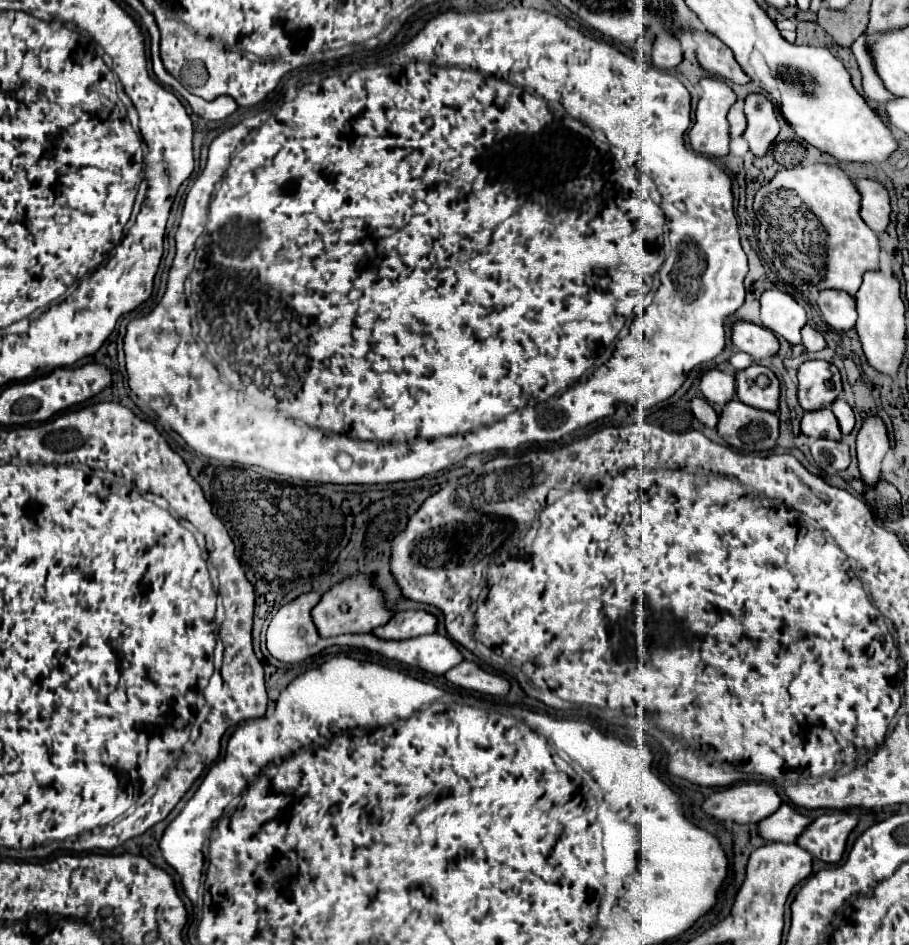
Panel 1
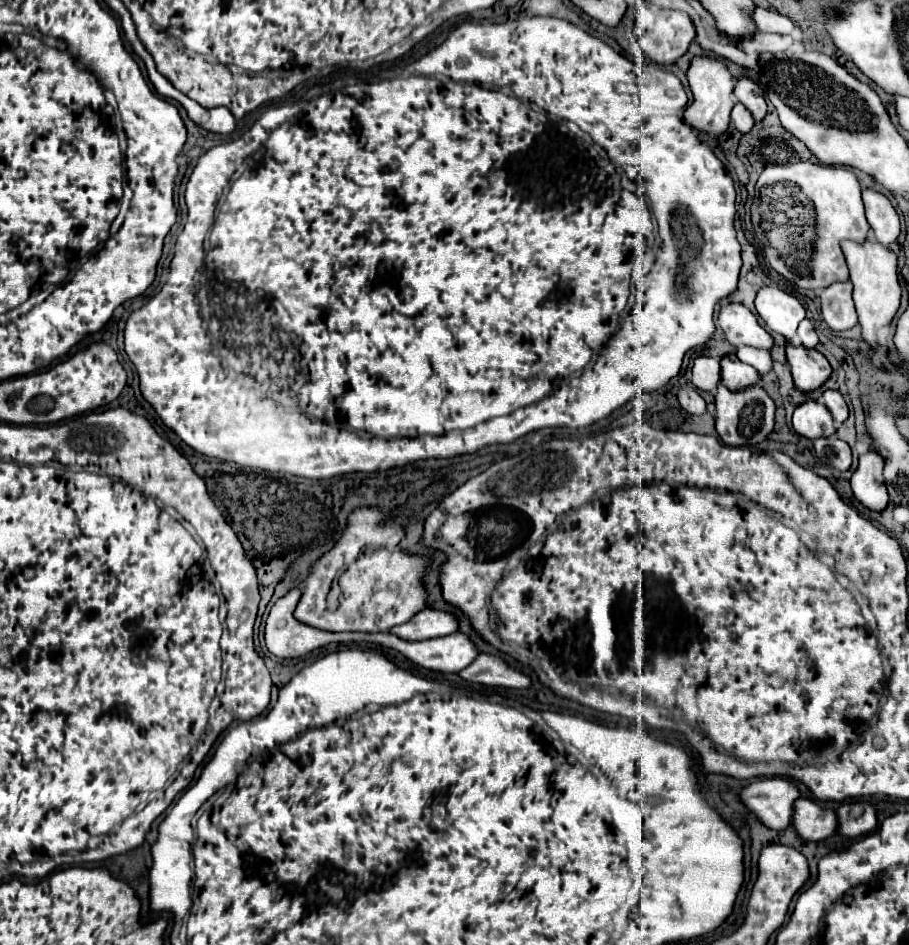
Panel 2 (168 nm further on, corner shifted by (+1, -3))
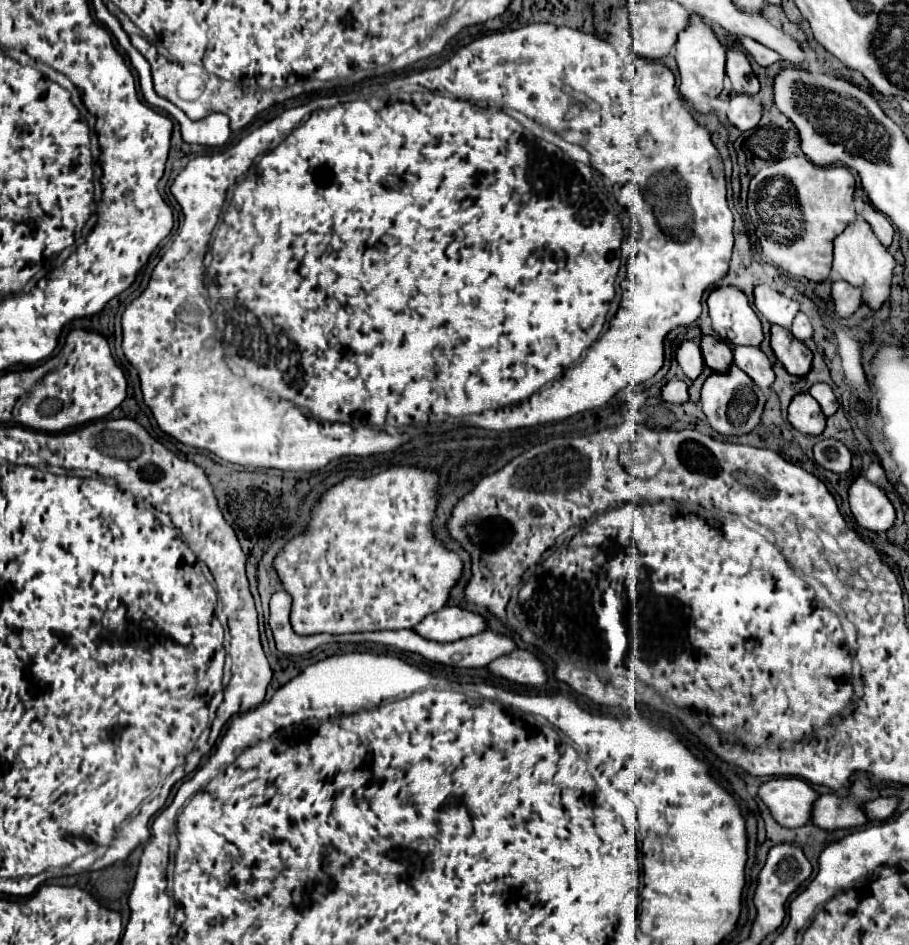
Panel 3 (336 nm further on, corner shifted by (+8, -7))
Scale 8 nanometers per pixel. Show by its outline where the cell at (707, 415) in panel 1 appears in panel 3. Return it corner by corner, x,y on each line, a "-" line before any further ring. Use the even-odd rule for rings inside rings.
672,379
670,383
664,385
664,389
662,389
662,399
668,401
668,403
674,403
674,405
684,405
684,403
688,403
690,397
688,397
686,383
680,381
680,379

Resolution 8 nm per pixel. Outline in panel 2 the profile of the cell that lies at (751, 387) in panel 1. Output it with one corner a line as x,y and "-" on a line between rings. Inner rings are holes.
725,355
721,359
721,383
731,391
739,391
741,387
749,387
749,383
757,383
759,375
753,367
741,363
737,355

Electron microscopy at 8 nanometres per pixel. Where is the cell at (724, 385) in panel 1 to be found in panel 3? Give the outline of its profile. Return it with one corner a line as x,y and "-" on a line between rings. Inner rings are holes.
684,341
676,353
678,357
678,365
682,367
684,375
688,379
698,379
702,369
704,369
704,359
702,359
702,351
700,351
700,345
692,343
692,341

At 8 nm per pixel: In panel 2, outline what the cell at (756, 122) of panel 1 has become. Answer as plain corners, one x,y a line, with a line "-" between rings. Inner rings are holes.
737,77
737,85
733,89
733,93
737,91
737,99
753,113
755,121
761,121
767,113
767,103
763,99
763,89
761,85
751,79
751,77

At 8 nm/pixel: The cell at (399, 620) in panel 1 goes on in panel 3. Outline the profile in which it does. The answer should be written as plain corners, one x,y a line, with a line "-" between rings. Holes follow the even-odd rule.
442,607
442,611
426,615
426,619
414,627
414,631
428,641
458,641
484,629
486,623
480,615
460,607

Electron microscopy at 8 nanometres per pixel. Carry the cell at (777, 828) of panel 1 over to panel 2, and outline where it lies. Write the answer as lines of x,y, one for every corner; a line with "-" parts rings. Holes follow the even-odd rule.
801,797
795,803
793,827
805,841
821,841
837,831
837,813
833,807
825,807
813,799

